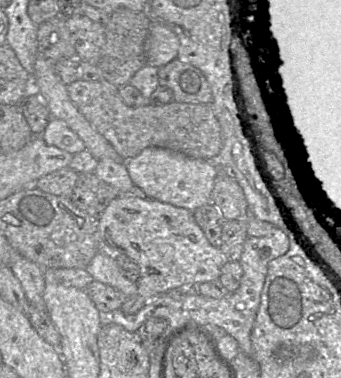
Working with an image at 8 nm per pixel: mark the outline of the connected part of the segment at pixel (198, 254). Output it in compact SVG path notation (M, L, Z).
M121 195L107 206L96 223L101 237L101 251L111 253L115 258L116 255L125 255L140 269L136 292L120 308L126 315L137 313L148 301L171 290L195 288L201 283L219 279L226 262L220 248L211 245L197 225L193 211L154 199Z

